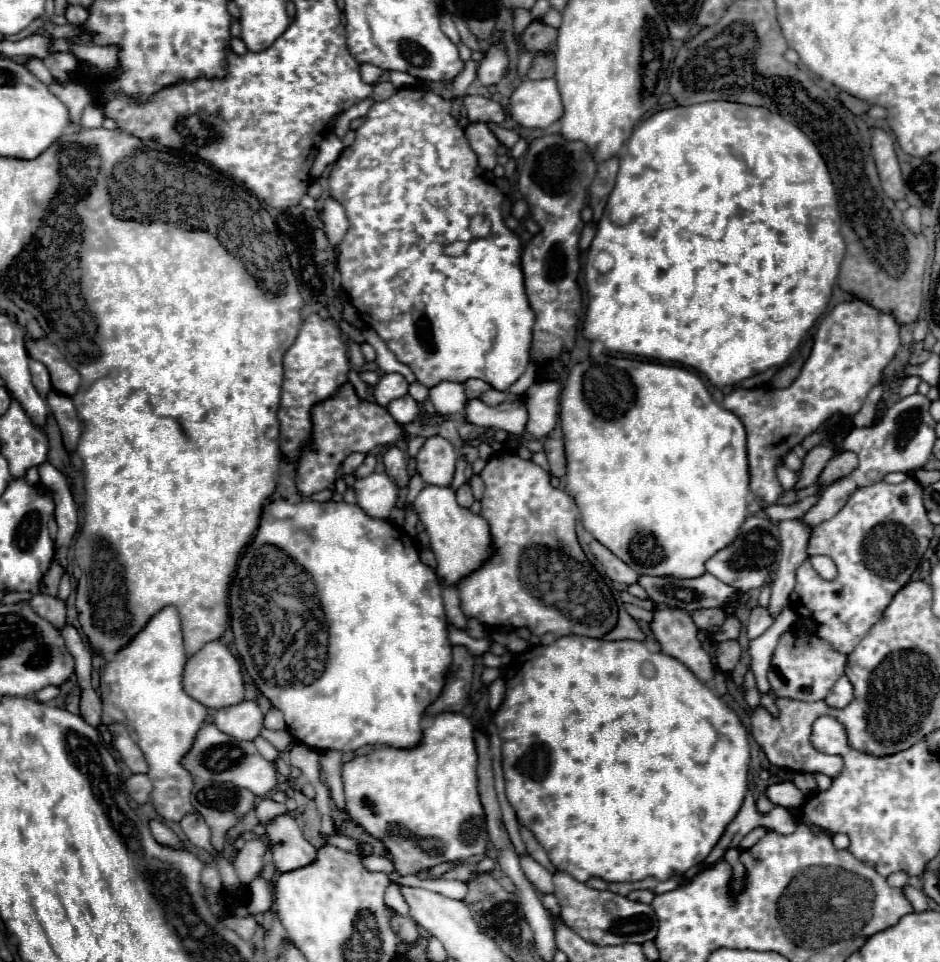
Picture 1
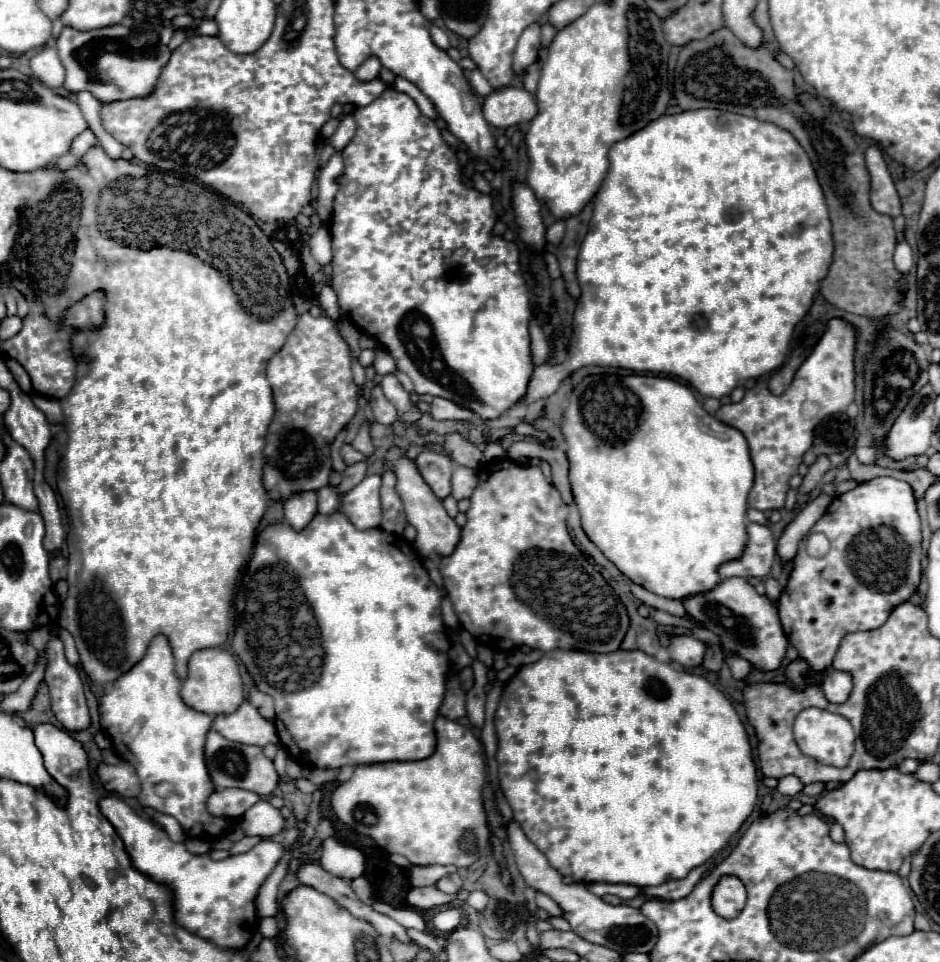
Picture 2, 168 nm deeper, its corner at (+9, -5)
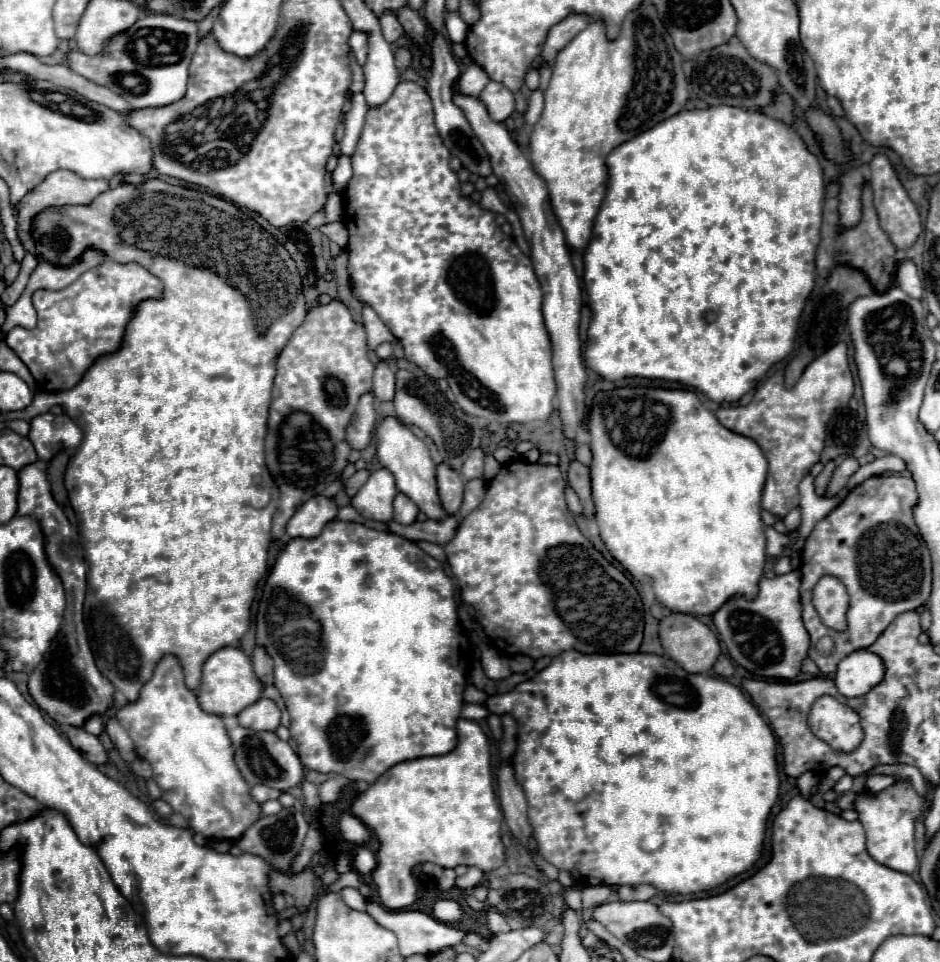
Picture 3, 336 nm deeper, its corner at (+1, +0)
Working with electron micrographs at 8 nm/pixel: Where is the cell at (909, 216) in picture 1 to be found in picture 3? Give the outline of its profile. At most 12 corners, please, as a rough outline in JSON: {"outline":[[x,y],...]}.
{"outline":[[903,259],[897,269],[899,287],[921,299],[923,285],[917,265]]}

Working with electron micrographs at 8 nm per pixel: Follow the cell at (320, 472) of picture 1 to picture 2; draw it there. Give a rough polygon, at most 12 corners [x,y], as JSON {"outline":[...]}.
{"outline":[[293,494],[285,522],[303,530],[317,514],[317,494]]}

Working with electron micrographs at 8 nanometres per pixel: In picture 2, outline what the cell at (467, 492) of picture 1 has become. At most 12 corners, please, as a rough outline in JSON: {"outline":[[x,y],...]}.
{"outline":[[467,466],[453,468],[455,500],[469,498],[477,486],[477,472]]}

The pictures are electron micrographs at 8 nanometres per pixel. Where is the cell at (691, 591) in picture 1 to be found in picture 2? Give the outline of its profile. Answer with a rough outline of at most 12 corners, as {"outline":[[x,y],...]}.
{"outline":[[745,578],[683,604],[723,650],[761,672],[789,640],[777,606]]}

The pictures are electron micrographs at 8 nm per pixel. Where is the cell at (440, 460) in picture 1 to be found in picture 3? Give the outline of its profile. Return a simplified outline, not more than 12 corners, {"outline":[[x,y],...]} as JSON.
{"outline":[[437,465],[439,497],[445,513],[457,513],[465,479],[449,465]]}

